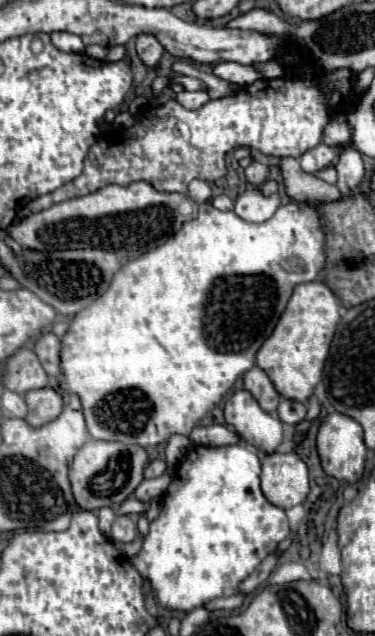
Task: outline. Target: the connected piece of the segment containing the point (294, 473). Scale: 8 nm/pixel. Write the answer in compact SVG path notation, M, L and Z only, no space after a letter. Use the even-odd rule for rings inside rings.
M260 453L262 491L278 507L290 509L308 495L308 469L296 453Z

